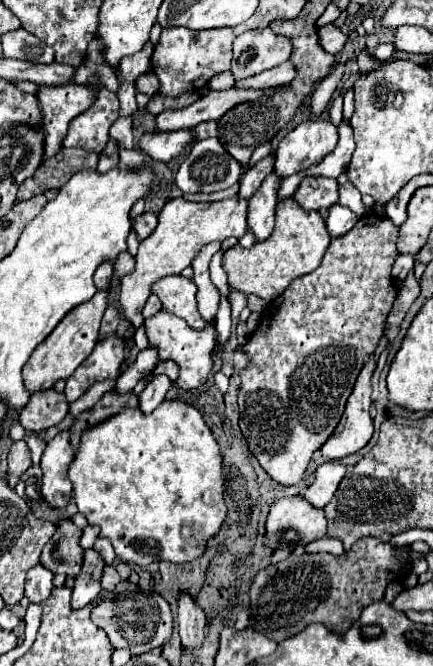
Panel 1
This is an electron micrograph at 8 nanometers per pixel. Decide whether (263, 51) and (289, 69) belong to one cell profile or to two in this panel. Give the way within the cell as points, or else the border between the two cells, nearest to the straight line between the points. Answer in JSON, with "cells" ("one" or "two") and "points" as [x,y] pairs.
{"cells":"two","points":[[236,81],[244,81],[247,78],[255,77],[257,74],[270,70],[275,66],[280,66],[283,62],[290,59]]}

